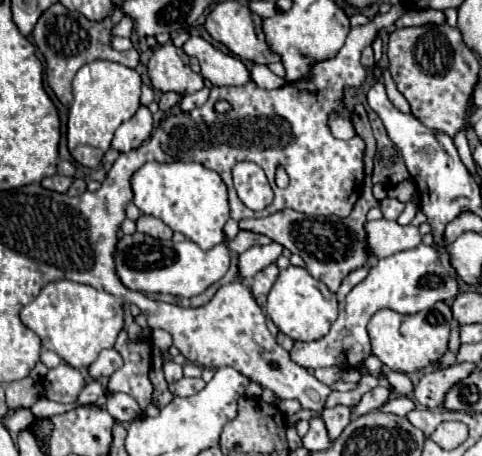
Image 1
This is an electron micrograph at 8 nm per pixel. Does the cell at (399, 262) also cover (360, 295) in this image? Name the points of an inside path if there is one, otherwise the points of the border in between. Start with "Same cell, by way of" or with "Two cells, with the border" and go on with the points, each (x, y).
Same cell, by way of (380, 280)

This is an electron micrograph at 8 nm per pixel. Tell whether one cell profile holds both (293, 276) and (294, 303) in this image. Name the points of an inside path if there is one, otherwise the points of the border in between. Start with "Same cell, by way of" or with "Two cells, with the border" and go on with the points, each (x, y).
Same cell, by way of (293, 302)

